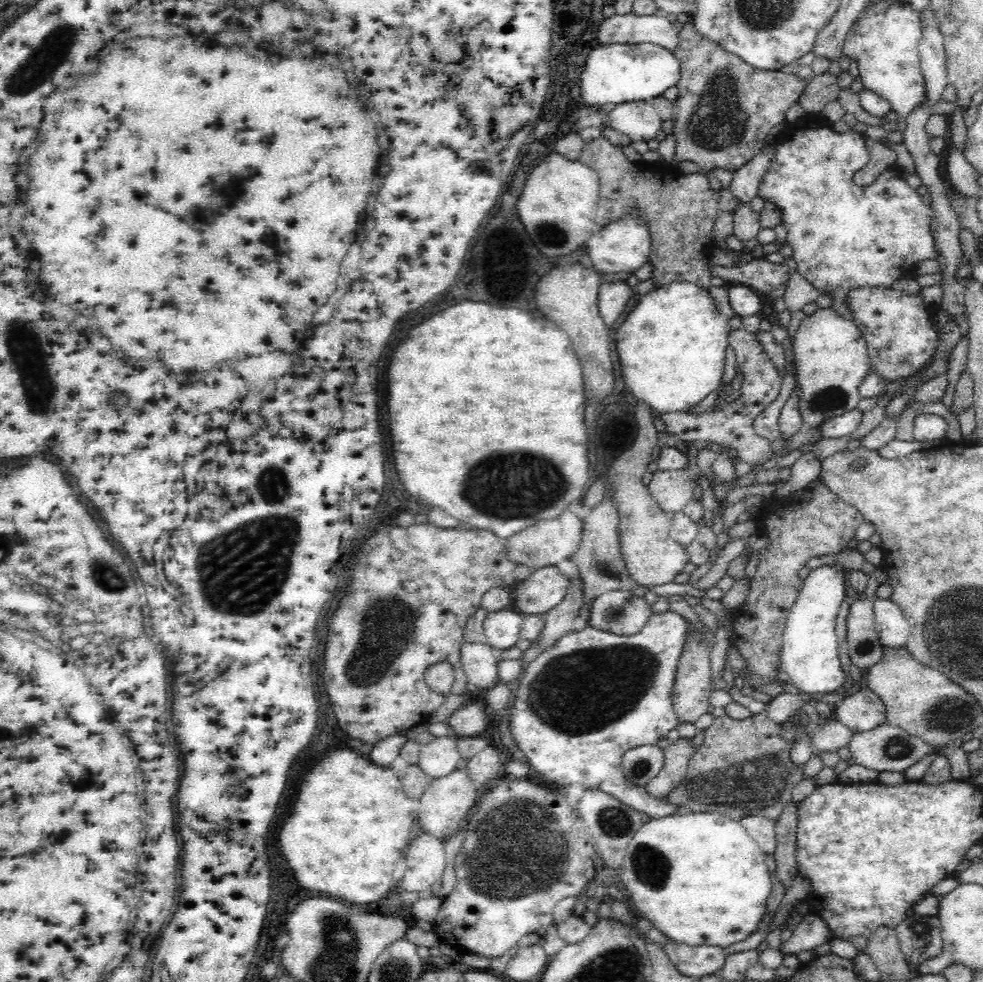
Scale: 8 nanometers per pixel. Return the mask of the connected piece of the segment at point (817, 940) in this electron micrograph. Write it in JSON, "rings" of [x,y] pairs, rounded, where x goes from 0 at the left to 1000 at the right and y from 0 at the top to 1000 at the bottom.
{"rings":[[[822,929],[816,937],[806,946],[806,954],[796,962],[799,973],[810,973],[818,967],[828,967],[840,961],[846,955],[846,950],[840,940],[833,933]]]}

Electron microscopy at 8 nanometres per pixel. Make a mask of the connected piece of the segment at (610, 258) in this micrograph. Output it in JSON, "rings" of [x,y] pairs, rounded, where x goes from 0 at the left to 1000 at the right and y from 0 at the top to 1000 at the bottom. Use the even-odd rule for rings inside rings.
{"rings":[[[637,218],[629,226],[619,227],[606,234],[597,244],[594,252],[596,259],[602,266],[602,271],[610,279],[628,277],[645,277],[659,268],[661,259],[661,239],[657,227],[650,218]]]}

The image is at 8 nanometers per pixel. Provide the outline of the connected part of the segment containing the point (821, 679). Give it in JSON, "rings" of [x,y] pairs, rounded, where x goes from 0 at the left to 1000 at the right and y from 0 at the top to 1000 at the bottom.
{"rings":[[[840,574],[826,579],[817,590],[807,619],[802,623],[792,669],[795,682],[802,686],[807,703],[822,707],[849,706],[858,699],[859,684],[855,679],[850,649],[851,624],[861,601],[857,577]]]}

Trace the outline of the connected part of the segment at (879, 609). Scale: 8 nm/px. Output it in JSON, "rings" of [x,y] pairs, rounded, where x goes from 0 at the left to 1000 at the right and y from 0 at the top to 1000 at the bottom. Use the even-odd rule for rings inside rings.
{"rings":[[[895,610],[888,613],[890,641],[899,659],[920,659],[927,642],[924,632],[907,610]]]}

